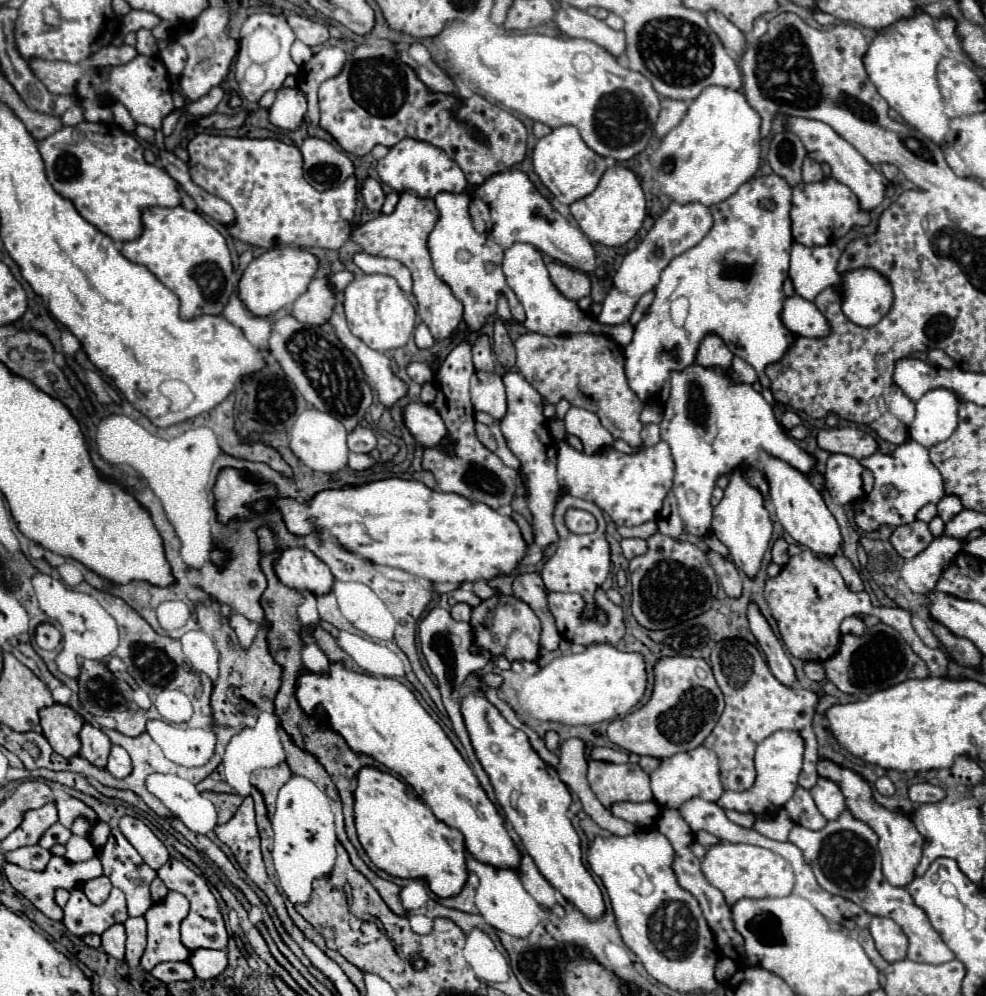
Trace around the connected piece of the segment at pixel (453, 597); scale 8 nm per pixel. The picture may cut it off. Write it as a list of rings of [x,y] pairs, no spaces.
[[[454,589],[450,595],[448,595],[448,603],[450,605],[456,605],[456,603],[466,603],[470,607],[476,607],[480,603],[480,599],[470,591],[470,589]]]

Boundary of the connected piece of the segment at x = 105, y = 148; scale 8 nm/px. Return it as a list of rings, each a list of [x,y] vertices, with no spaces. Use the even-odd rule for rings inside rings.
[[[82,121],[74,127],[62,127],[40,141],[38,149],[52,187],[70,199],[88,223],[116,243],[132,241],[142,233],[144,207],[180,205],[180,191],[174,179],[164,169],[148,165],[138,139],[114,123]]]

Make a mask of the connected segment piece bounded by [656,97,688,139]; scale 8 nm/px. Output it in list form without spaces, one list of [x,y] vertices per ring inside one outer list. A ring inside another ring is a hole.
[[[662,97],[660,103],[662,103],[662,111],[656,121],[656,135],[662,139],[670,129],[674,129],[682,121],[682,117],[686,115],[688,103],[678,99],[666,99],[666,97]]]

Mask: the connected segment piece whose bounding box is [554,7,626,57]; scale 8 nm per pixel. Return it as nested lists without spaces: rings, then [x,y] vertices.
[[[560,7],[554,13],[554,23],[564,37],[570,39],[588,39],[610,51],[610,55],[620,57],[624,53],[626,41],[622,31],[610,29],[604,21],[588,15],[576,7]]]

